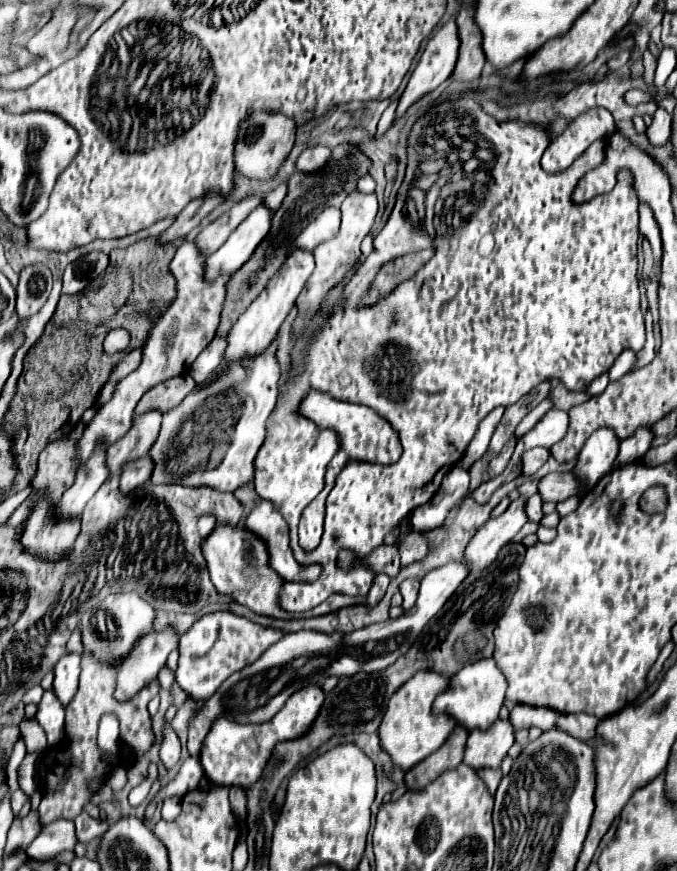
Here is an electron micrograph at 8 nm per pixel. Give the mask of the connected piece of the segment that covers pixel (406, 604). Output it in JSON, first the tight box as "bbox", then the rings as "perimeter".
{"bbox":[399,582,420,611],"perimeter":[[[402,582],[399,590],[403,597],[402,607],[405,611],[409,611],[415,604],[420,585],[413,582]]]}

